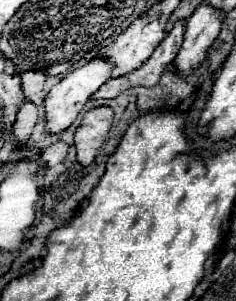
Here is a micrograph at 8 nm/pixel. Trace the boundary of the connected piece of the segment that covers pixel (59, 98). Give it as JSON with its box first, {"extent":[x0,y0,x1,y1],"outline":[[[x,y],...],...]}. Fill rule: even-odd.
{"extent":[44,59,112,135],"outline":[[[92,59],[88,61],[84,67],[72,71],[70,75],[66,75],[58,85],[54,85],[46,99],[44,99],[44,111],[46,111],[46,131],[56,135],[56,133],[62,133],[66,131],[78,117],[78,113],[82,111],[84,103],[90,99],[90,95],[94,95],[108,79],[110,79],[110,71],[112,71],[112,65],[108,65],[106,61],[100,61],[100,59]]]}

